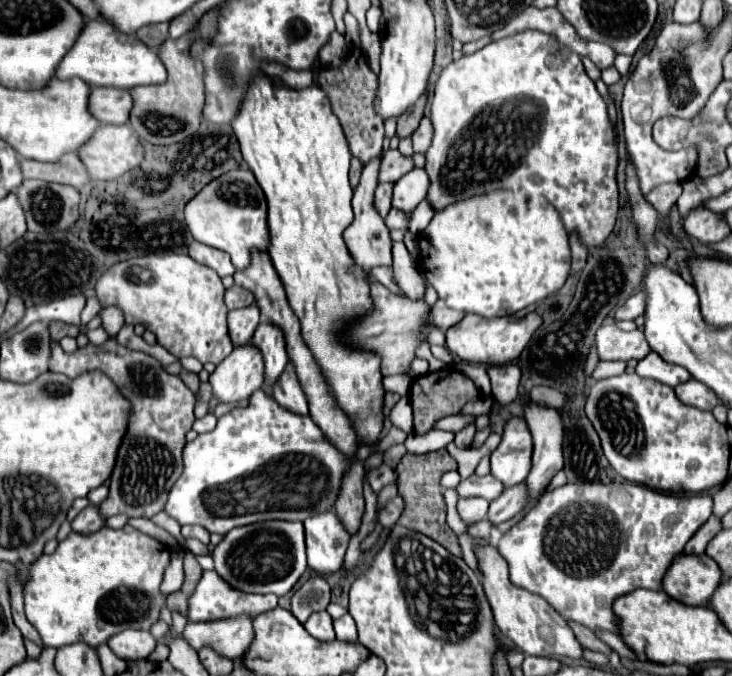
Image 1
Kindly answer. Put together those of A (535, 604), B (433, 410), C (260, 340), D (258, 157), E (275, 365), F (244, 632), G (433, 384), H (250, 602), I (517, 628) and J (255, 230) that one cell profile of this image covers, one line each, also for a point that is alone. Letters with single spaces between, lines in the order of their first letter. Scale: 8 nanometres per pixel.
A I
B G
C E
D
F
H
J

